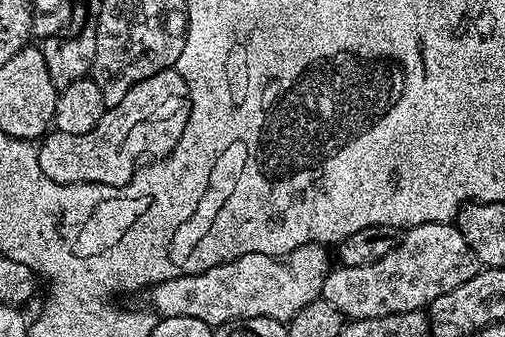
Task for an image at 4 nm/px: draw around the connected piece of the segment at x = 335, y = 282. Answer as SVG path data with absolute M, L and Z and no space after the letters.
M439 221L417 228L413 232L410 244L391 256L380 265L364 265L351 267L347 265L332 281L328 281L328 289L324 301L338 315L339 320L353 321L355 319L379 319L385 315L396 315L400 312L419 311L436 305L448 293L456 293L460 285L464 285L472 277L479 275L488 266L482 254L454 228L453 222Z

